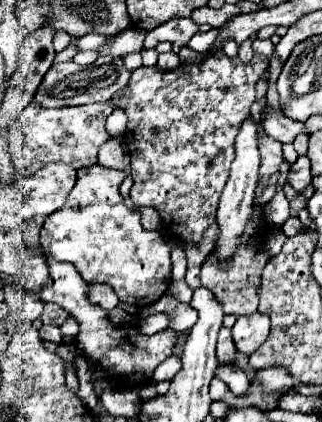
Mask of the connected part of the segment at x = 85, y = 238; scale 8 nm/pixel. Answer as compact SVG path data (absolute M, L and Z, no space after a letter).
M90 165L80 169L76 187L68 195L64 207L46 219L40 233L40 245L48 259L70 261L86 283L106 283L116 291L120 301L144 307L158 301L170 285L172 247L166 245L166 241L160 237L158 231L146 231L140 223L140 213L130 211L130 207L124 205L124 199L118 191L124 177L126 177L124 171L104 169L100 165Z

